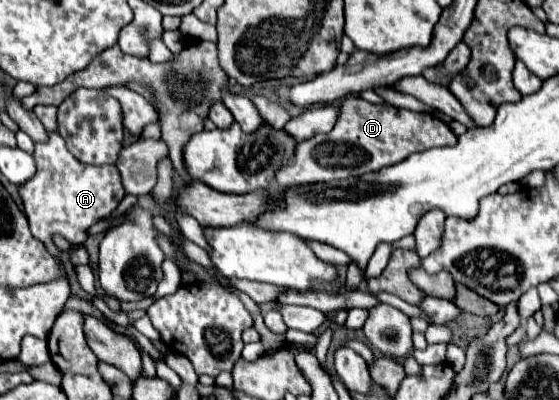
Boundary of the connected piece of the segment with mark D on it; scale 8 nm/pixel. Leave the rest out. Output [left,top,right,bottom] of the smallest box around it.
[275,96,457,188]

